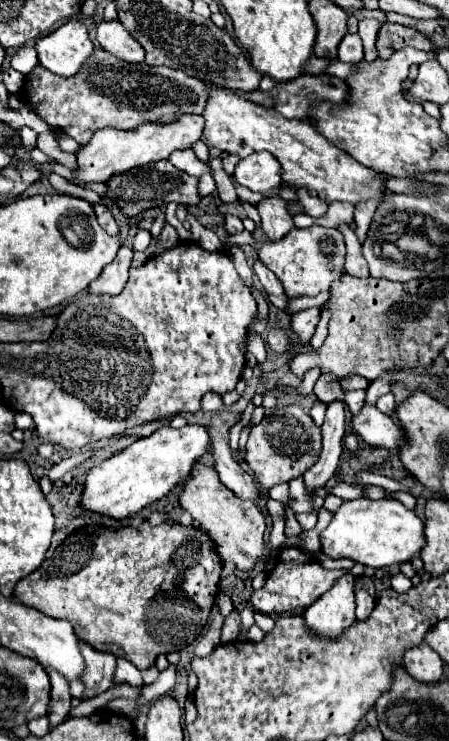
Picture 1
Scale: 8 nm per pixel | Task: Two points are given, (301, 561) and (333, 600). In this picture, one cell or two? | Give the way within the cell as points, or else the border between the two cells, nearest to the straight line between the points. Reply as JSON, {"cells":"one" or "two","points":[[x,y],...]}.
{"cells":"two","points":[[301,612],[304,612],[311,604],[320,600],[321,596],[328,592],[337,583],[337,580],[340,580],[348,572]]}

